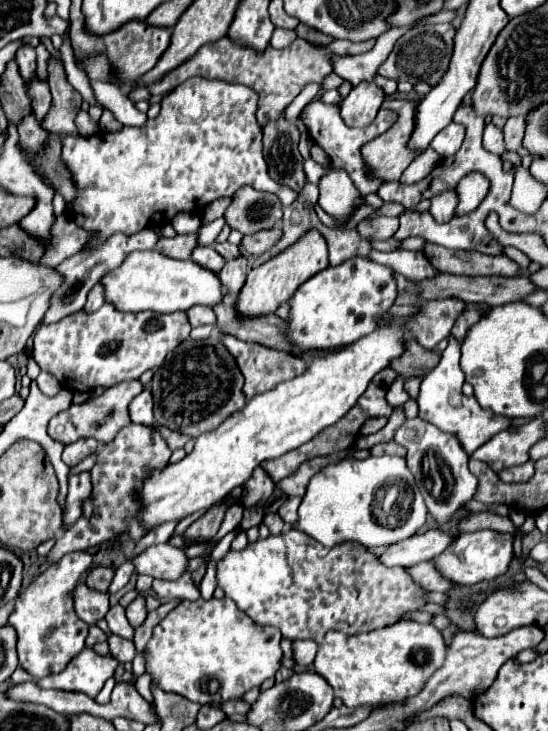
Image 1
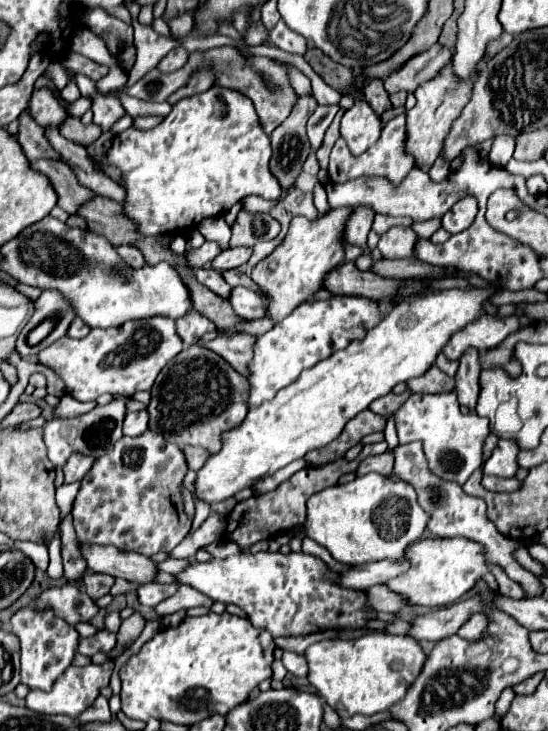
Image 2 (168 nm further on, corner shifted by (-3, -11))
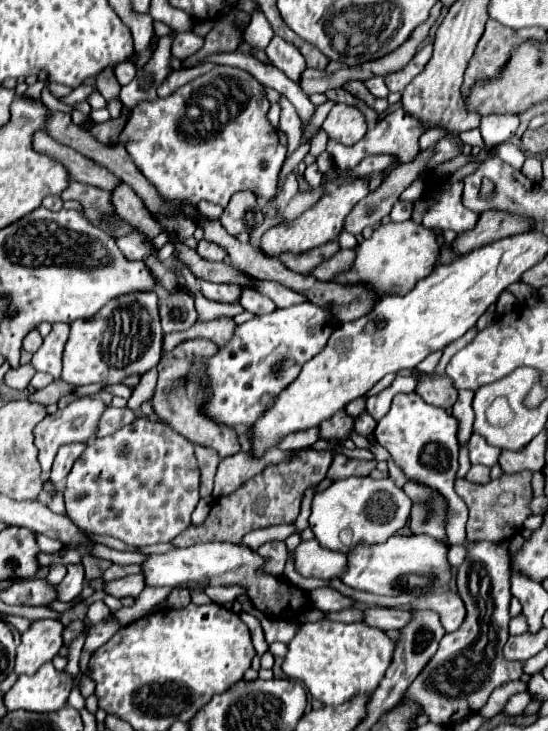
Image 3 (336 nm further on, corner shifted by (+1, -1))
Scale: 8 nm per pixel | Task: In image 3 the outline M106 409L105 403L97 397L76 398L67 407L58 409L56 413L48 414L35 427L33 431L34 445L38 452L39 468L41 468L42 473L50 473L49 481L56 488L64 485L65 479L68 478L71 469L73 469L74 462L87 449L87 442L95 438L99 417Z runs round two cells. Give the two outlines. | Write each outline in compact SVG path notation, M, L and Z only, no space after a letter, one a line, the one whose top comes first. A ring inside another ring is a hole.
M85 396L76 398L67 407L58 409L56 413L48 414L48 416L44 417L44 420L38 423L33 431L34 445L38 452L37 459L41 472L51 473L51 467L57 451L63 445L76 442L87 443L93 440L96 436L99 417L106 409L107 406L99 398Z
M80 442L69 443L58 449L51 467L49 479L56 488L64 485L65 479L68 478L71 469L73 469L74 462L78 460L78 457L82 456L82 453L86 449L87 443Z

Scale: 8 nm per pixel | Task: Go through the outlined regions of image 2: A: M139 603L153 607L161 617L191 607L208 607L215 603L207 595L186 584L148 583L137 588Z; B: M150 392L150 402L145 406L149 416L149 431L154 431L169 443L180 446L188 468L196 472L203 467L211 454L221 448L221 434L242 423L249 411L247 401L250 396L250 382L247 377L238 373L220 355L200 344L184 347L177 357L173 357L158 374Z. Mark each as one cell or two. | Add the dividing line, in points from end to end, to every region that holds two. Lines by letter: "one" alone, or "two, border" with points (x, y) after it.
A: two, border (179, 584), (177, 590), (156, 608)
B: two, border (182, 448), (187, 444), (202, 446), (210, 454)

